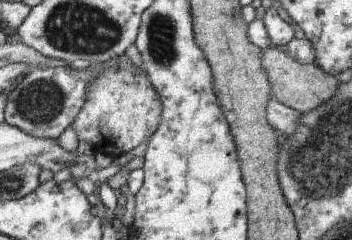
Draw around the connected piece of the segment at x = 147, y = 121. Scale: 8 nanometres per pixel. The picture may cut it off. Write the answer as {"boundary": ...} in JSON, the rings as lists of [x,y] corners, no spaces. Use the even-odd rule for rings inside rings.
{"boundary":[[[122,56],[104,64],[105,70],[89,85],[85,104],[71,125],[79,142],[86,142],[91,149],[114,158],[137,147],[145,138],[156,133],[161,122],[162,104],[149,79],[129,58]]]}

